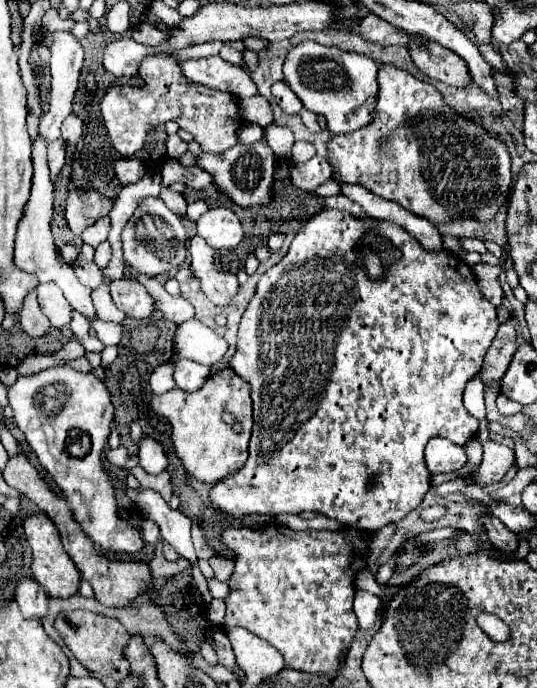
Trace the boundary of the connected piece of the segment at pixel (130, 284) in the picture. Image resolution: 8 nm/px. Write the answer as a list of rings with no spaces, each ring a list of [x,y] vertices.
[[[114,280],[110,284],[110,292],[112,292],[112,300],[114,304],[130,318],[136,320],[146,320],[152,316],[154,312],[154,298],[150,296],[150,292],[134,280]]]

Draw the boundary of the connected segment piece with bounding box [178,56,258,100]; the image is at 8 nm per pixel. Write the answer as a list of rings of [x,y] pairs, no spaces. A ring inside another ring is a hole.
[[[220,56],[198,58],[198,60],[178,60],[178,66],[190,82],[236,94],[236,98],[240,100],[258,94],[256,84],[250,80],[248,72],[240,70],[240,66],[232,66]]]

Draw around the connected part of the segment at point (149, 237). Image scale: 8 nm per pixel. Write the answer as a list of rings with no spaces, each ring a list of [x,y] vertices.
[[[160,198],[140,200],[136,212],[152,212],[152,222],[150,218],[146,220],[144,214],[140,214],[140,216],[134,216],[126,224],[122,232],[122,250],[124,250],[126,264],[130,264],[134,270],[144,272],[148,276],[158,276],[162,272],[180,268],[182,262],[186,260],[186,230],[184,230],[182,220],[172,212],[168,214],[168,208]]]

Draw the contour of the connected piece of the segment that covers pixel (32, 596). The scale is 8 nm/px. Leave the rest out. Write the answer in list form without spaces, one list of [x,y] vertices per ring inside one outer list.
[[[32,578],[18,582],[16,588],[16,604],[20,606],[24,618],[44,620],[48,616],[48,596],[42,586],[36,586]]]

